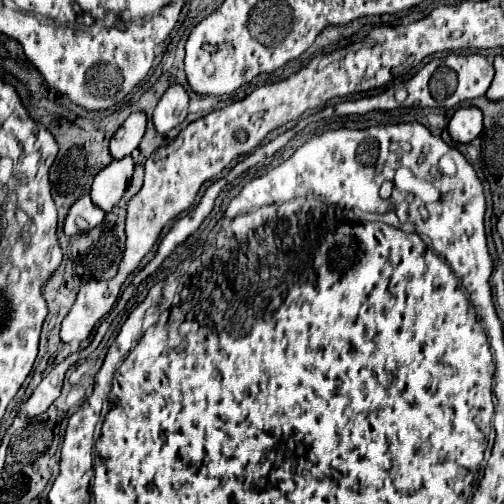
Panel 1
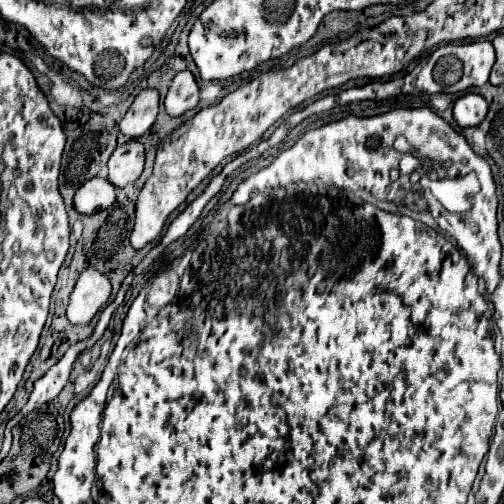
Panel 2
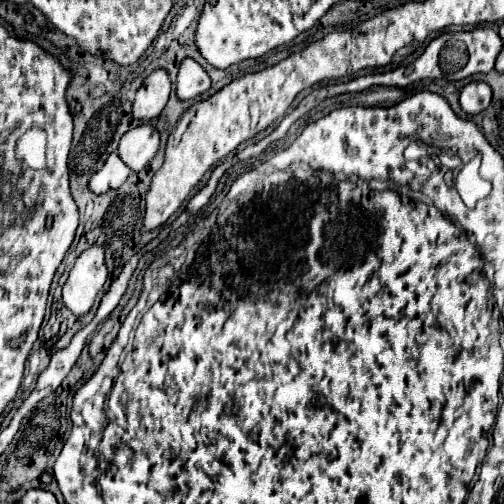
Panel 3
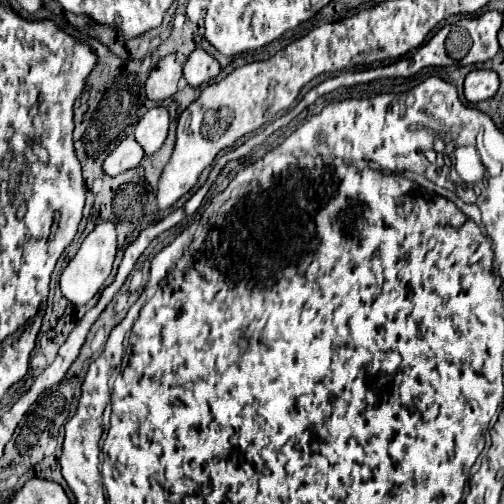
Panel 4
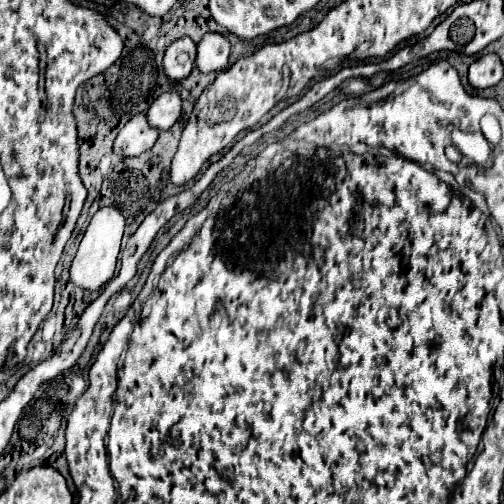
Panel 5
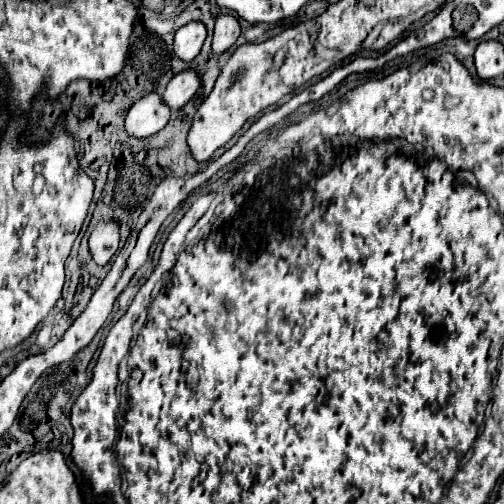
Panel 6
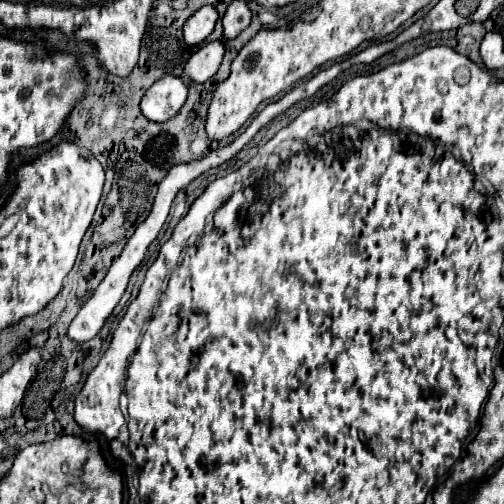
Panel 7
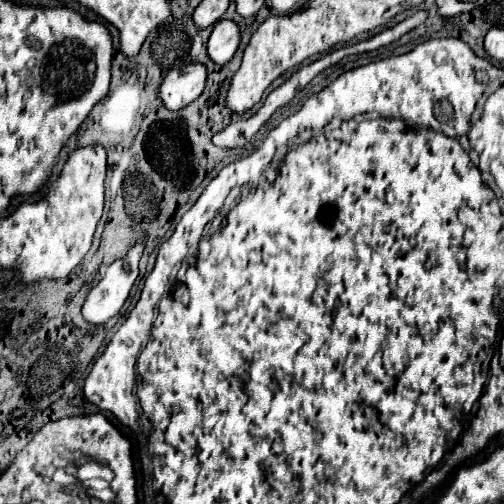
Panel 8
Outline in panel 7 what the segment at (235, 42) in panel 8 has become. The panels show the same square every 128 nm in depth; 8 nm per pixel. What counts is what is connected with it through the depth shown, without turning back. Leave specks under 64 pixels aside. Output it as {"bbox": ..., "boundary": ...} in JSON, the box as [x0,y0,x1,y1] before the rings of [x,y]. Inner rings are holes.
{"bbox":[182,38,226,84],"boundary":[[[220,38],[220,40],[204,44],[202,48],[198,48],[190,56],[182,76],[188,82],[196,82],[196,84],[208,82],[218,72],[224,54],[226,54],[226,38]]]}

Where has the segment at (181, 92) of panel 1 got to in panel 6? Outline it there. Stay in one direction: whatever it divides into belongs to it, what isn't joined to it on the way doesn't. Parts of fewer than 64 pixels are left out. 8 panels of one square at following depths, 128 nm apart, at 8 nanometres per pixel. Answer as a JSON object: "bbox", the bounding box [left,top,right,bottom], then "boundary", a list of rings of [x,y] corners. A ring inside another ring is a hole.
{"bbox":[212,14,240,54],"boundary":[[[222,14],[216,20],[216,28],[214,28],[214,38],[212,38],[212,52],[214,54],[222,54],[228,48],[232,48],[232,44],[238,40],[240,36],[240,20],[232,14]]]}

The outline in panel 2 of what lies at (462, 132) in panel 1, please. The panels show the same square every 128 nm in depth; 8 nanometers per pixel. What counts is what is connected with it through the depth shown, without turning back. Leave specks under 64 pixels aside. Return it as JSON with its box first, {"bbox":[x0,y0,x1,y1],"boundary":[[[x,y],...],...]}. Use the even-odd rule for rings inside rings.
{"bbox":[454,94,488,128],"boundary":[[[464,94],[454,104],[454,118],[460,128],[476,126],[480,120],[484,120],[488,112],[488,102],[480,94]]]}

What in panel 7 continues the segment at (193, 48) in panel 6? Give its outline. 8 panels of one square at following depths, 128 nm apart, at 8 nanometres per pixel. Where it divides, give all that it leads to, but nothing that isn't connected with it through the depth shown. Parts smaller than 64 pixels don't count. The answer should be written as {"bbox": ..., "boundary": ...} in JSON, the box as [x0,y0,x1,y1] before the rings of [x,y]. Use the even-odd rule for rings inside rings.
{"bbox":[184,4,218,46],"boundary":[[[212,4],[202,6],[196,14],[192,14],[184,24],[184,40],[190,46],[202,44],[214,30],[214,24],[218,20],[218,10]]]}

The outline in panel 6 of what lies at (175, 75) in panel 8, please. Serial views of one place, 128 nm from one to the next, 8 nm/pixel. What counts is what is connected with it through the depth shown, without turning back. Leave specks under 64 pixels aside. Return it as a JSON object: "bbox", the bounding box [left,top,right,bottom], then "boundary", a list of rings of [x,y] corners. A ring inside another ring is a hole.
{"bbox":[126,92,170,138],"boundary":[[[150,92],[132,104],[126,116],[126,130],[130,136],[148,138],[162,130],[170,120],[170,108],[164,104],[160,92]]]}

